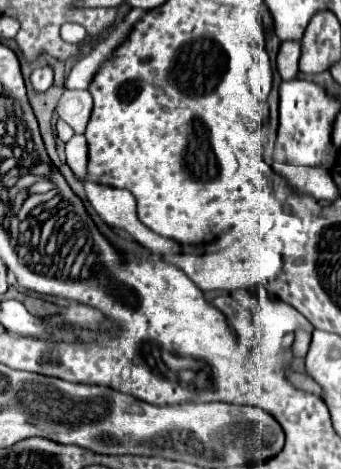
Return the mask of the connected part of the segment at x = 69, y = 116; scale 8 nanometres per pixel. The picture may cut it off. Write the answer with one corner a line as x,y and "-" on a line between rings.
64,91
58,105
56,113
62,121
66,121
74,133
84,133
86,123
90,119
92,111
92,95
88,91

